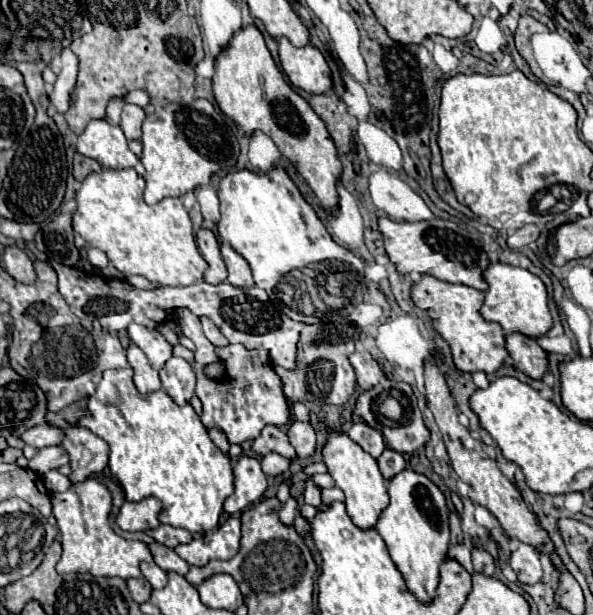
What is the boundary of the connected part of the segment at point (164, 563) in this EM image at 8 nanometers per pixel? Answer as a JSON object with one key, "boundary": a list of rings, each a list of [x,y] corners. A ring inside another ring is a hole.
{"boundary":[[[153,542],[153,544],[149,544],[149,550],[151,550],[151,556],[153,556],[155,564],[159,568],[163,568],[165,572],[177,572],[181,576],[185,576],[189,572],[189,564],[181,556],[177,556],[171,548]]]}

